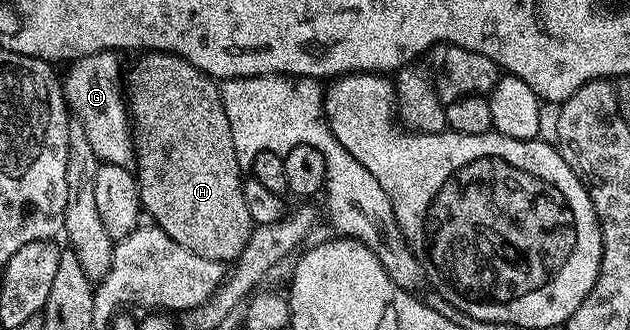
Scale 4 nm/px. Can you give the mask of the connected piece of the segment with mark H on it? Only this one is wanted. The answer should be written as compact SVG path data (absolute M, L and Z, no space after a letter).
M146 52L139 56L142 57L131 68L129 65L125 73L124 92L132 121L142 210L186 250L209 261L233 263L246 248L256 226L244 202L244 169L238 164L236 146L232 146L232 126L228 126L228 114L224 114L219 81L170 52Z

